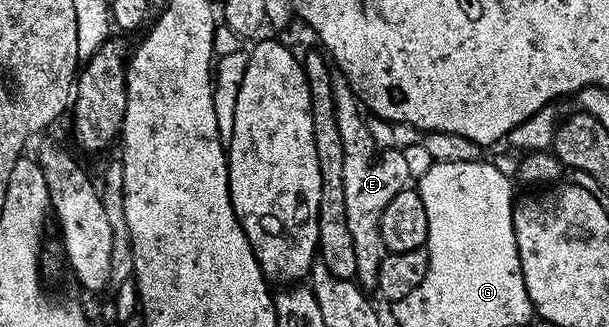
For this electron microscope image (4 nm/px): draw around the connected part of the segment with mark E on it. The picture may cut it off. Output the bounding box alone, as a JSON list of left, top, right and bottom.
[331,75,412,291]

